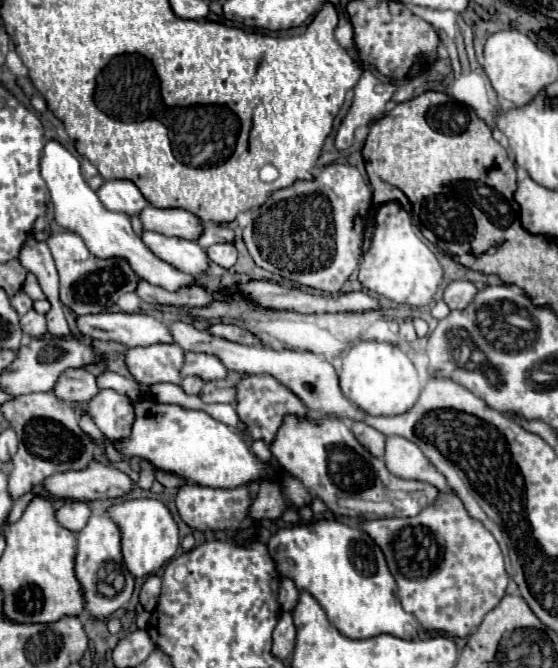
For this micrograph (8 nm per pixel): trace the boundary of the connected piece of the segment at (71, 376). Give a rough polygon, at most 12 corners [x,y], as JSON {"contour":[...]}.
{"contour":[[68,368],[54,394],[64,402],[88,402],[100,388],[84,368]]}

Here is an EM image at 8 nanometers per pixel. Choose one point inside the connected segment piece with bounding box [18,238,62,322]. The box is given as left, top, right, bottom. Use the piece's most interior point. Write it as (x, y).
(36, 258)

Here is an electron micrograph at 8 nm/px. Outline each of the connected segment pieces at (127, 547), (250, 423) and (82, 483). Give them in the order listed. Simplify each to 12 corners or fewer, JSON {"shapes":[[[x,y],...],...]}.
{"shapes":[[[152,498],[106,514],[132,576],[158,572],[180,546],[170,510]],[[270,374],[236,384],[242,434],[274,442],[284,416],[306,418],[300,398]],[[98,460],[56,472],[42,488],[56,498],[118,498],[134,482]]]}

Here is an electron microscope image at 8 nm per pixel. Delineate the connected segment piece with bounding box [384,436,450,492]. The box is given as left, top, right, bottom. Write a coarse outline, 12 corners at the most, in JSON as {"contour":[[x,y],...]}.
{"contour":[[400,436],[386,438],[386,468],[450,492],[422,450]]}

